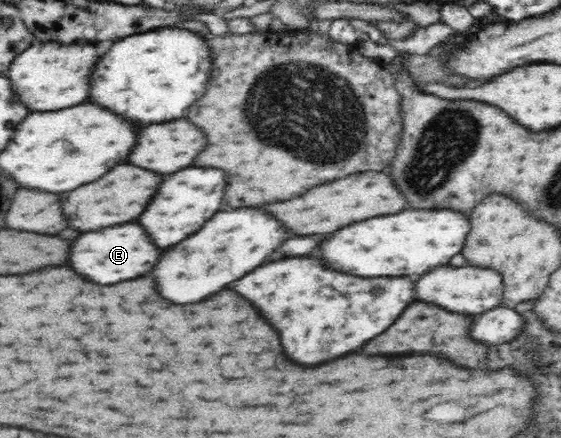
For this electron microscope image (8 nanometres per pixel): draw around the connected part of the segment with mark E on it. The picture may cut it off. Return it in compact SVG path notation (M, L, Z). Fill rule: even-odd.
M124 223L124 225L116 225L116 227L106 227L100 231L82 233L78 239L72 241L68 265L78 275L82 275L94 283L112 285L112 283L120 283L124 279L136 279L136 275L146 275L148 267L152 267L152 263L156 263L156 251L158 251L158 247L154 243L148 243L148 235L144 235L144 231L140 231L140 225Z

